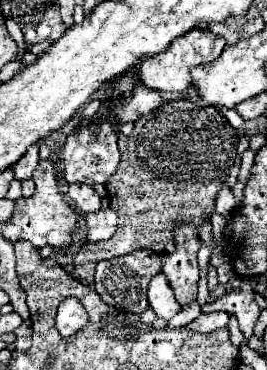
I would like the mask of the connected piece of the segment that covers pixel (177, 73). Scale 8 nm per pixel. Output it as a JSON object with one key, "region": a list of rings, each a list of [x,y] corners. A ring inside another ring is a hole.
{"region":[[[191,29],[187,35],[177,37],[171,47],[165,53],[159,53],[151,59],[145,59],[141,63],[141,67],[135,71],[137,79],[151,89],[161,89],[161,91],[183,91],[191,85],[191,75],[189,69],[199,65],[199,63],[209,63],[215,57],[221,55],[225,47],[225,39],[219,35],[213,35],[211,31],[203,31],[203,29]]]}

